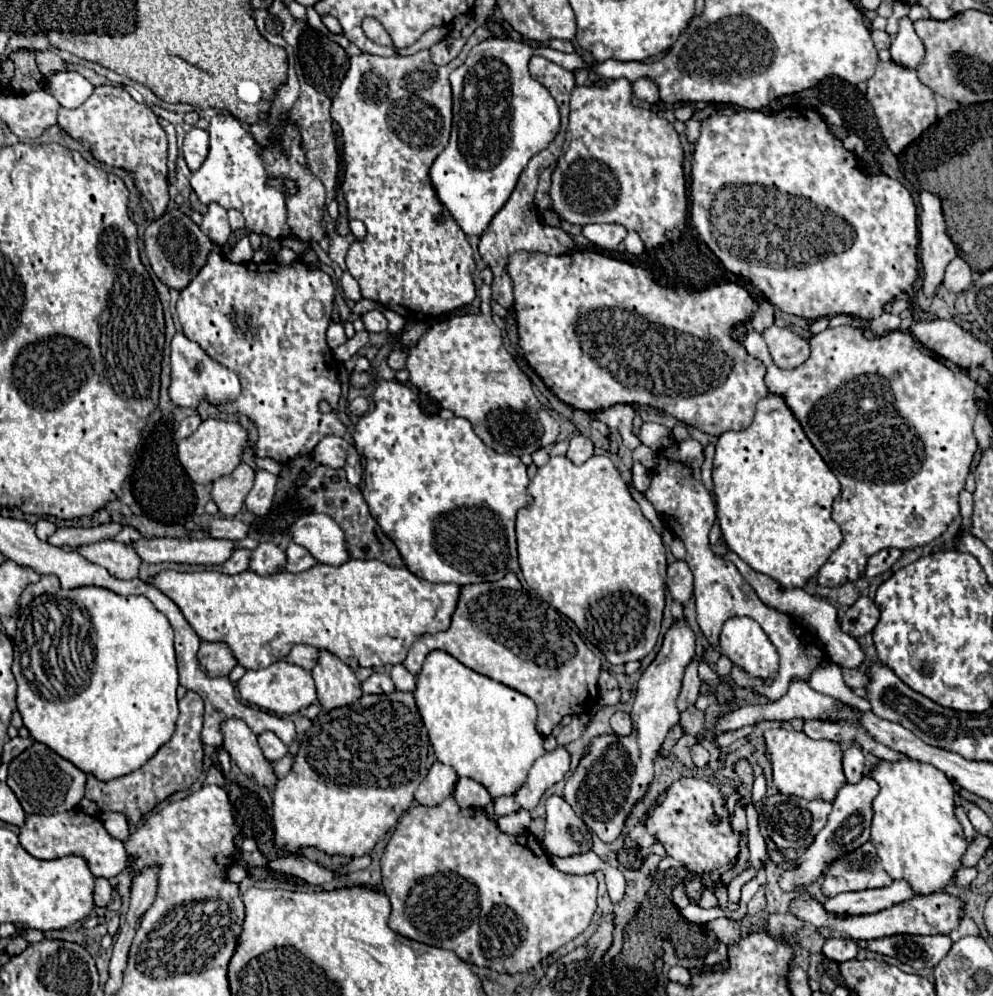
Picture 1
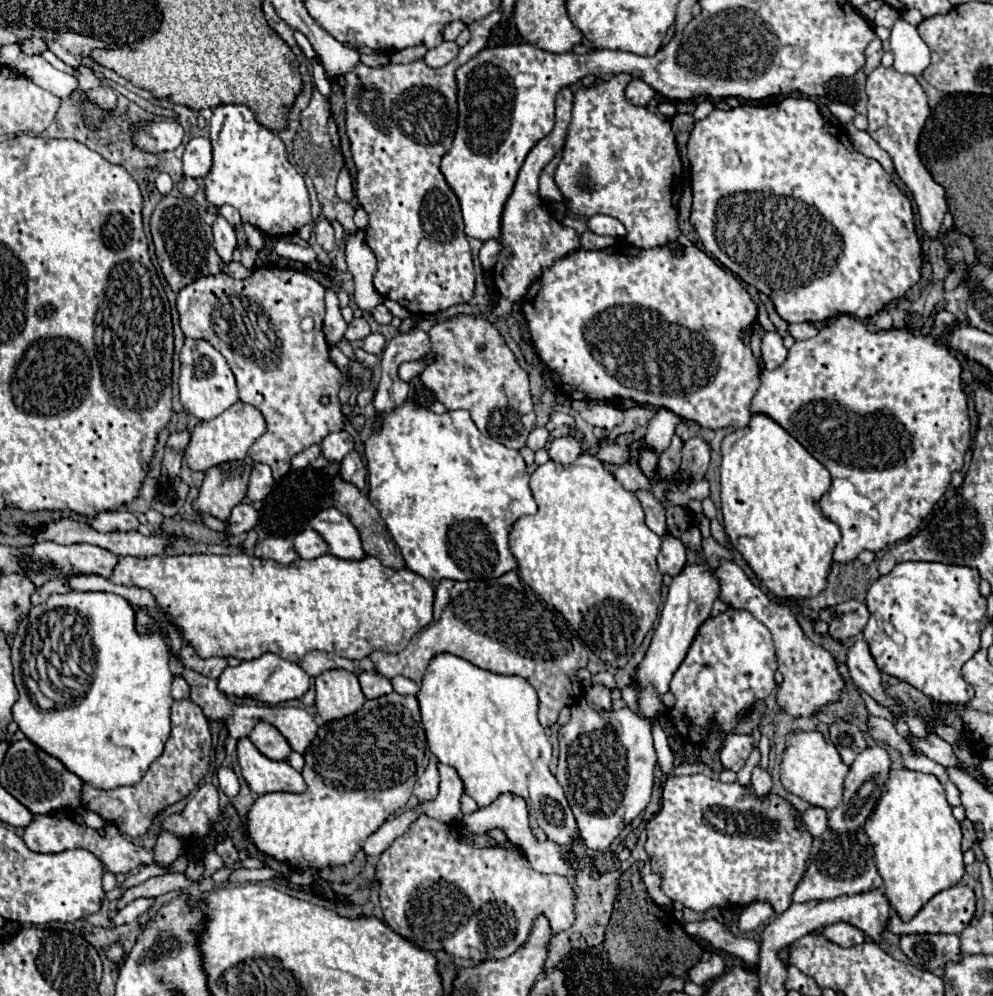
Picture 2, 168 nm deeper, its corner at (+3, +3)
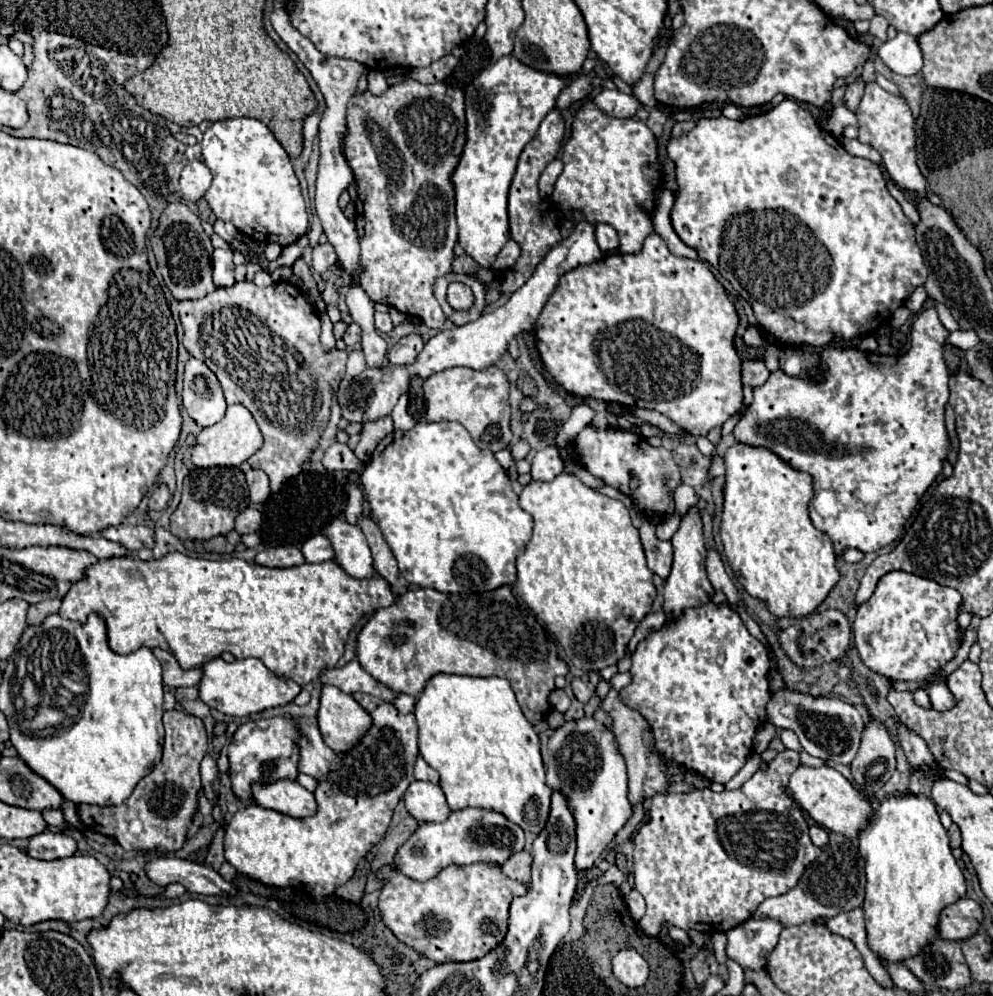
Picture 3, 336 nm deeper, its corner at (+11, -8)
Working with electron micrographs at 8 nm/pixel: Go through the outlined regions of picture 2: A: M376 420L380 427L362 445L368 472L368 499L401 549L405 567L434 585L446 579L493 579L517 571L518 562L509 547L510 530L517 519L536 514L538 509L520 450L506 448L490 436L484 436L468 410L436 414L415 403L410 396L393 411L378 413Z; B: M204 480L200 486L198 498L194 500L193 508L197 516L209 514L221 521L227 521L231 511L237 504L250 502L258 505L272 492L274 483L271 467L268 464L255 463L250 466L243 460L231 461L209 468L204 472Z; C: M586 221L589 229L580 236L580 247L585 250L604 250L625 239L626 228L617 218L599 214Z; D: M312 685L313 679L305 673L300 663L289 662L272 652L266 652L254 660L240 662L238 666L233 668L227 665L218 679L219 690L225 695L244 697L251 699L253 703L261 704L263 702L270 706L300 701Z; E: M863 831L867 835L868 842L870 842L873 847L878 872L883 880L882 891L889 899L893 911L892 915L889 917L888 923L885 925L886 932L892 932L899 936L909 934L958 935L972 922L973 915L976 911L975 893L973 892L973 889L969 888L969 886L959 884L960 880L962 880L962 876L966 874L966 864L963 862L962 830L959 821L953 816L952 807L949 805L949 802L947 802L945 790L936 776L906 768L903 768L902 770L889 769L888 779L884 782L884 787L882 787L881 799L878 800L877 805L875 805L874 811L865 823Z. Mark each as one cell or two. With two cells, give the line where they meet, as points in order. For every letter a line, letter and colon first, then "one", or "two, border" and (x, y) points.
A: one
B: two, border (252, 466), (245, 492), (246, 499)
C: two, border (588, 230), (590, 229), (599, 235), (611, 235), (618, 240)
D: one
E: two, border (958, 884), (941, 889), (907, 920), (902, 919), (893, 912)

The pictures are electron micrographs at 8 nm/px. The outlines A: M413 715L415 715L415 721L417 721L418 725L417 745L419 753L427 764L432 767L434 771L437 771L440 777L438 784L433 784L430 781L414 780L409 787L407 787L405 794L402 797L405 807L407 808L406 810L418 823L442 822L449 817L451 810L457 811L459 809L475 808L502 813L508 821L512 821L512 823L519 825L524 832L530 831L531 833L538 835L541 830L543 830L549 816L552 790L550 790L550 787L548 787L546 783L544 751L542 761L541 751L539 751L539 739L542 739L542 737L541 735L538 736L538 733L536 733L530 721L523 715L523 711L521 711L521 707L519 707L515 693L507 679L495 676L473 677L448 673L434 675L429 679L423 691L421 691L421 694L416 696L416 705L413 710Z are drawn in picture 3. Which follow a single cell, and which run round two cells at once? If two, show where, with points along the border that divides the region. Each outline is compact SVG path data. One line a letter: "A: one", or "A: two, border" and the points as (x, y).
A: two, border (438, 783), (447, 805), (451, 809)

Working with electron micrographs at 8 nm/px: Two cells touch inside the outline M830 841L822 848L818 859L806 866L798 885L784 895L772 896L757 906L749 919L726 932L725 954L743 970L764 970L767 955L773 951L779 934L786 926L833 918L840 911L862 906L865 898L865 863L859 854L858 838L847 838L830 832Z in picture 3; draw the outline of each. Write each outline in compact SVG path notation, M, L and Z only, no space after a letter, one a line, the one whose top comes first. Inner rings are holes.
M830 832L830 841L822 848L818 859L806 866L798 885L784 895L772 896L762 901L750 916L753 919L772 919L783 926L816 922L833 918L840 911L850 911L862 906L865 898L865 863L859 854L858 838L847 838Z
M749 918L729 929L725 946L728 960L735 961L743 970L764 970L767 955L776 947L784 927L772 919Z

